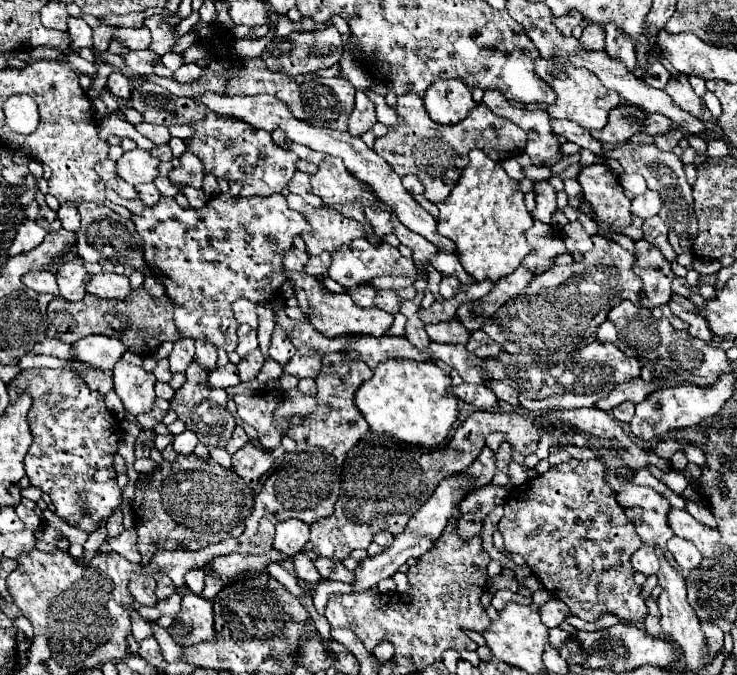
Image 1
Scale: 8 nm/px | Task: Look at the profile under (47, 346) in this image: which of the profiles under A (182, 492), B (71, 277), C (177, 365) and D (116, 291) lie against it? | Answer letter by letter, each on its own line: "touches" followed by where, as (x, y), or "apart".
A: apart
B: apart
C: apart
D: apart

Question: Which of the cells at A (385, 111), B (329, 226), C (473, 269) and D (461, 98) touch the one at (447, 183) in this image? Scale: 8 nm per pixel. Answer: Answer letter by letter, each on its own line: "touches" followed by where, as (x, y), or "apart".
A: touches (396, 116)
B: apart
C: touches (465, 167)
D: touches (442, 123)

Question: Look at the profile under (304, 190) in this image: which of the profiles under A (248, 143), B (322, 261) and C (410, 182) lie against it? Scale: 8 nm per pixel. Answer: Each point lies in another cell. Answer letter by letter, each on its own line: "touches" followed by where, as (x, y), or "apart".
A: touches (290, 179)
B: apart
C: apart

